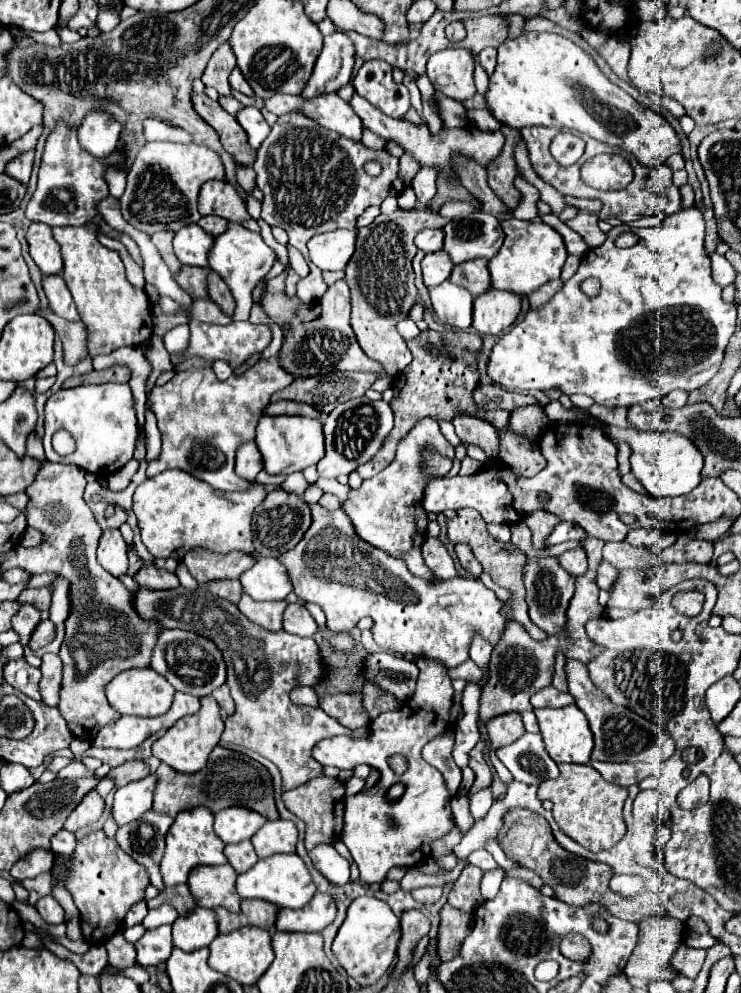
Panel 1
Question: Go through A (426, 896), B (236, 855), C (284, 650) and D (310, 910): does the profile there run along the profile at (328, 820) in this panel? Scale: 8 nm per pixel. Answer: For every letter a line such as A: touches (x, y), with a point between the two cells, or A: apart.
A: apart
B: apart
C: touches (302, 783)
D: apart

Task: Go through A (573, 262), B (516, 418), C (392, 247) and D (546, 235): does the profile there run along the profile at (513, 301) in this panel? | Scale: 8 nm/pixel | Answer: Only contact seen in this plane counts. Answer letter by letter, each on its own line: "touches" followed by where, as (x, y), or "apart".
A: apart
B: apart
C: apart
D: touches (506, 290)

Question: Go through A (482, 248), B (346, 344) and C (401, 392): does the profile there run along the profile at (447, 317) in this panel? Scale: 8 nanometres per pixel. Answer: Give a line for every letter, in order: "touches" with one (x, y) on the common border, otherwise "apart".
A: apart
B: apart
C: touches (458, 329)

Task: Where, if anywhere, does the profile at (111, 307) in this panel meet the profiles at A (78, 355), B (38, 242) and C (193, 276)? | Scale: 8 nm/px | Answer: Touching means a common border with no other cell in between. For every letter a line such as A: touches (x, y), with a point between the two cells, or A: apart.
A: touches (86, 335)
B: touches (59, 249)
C: apart

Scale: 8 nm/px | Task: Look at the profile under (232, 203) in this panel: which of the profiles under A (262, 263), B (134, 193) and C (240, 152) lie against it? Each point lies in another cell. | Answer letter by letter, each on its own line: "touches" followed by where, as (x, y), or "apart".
A: touches (235, 222)
B: touches (200, 189)
C: apart

